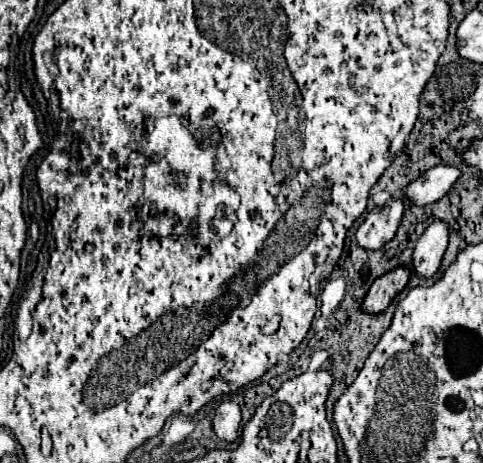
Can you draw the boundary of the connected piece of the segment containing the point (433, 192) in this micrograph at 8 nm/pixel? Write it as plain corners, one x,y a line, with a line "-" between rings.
448,165
432,167
406,187
406,197
410,203
418,207
430,205
440,197
444,197
458,177
460,177
460,171
456,167
448,167

